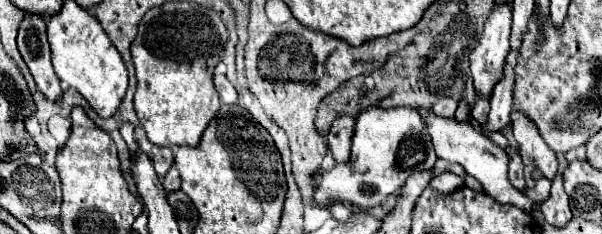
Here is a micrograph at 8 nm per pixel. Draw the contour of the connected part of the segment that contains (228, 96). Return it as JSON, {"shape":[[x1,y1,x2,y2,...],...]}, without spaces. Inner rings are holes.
{"shape":[[218,73,214,75,214,87,216,87,222,103,228,103,228,105,236,103,236,89,232,87,232,83,226,79,224,73,222,75,218,75]]}

